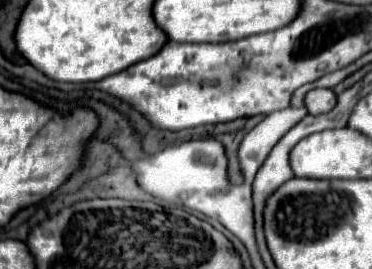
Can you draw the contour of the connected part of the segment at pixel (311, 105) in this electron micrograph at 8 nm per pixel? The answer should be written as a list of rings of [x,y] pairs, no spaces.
[[[313,89],[305,95],[305,109],[309,115],[321,115],[333,109],[335,93],[333,89]]]

